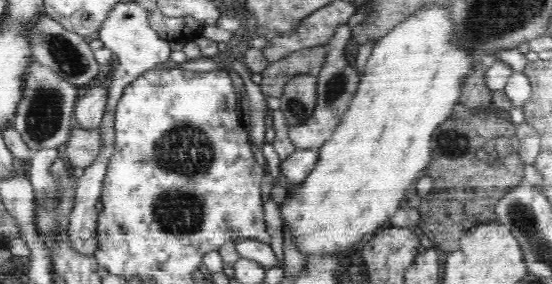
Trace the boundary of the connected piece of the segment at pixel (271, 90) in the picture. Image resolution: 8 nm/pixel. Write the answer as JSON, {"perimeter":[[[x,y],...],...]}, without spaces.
{"perimeter":[[[323,45],[308,46],[298,50],[292,50],[290,54],[284,54],[282,58],[271,61],[261,72],[261,89],[266,96],[280,98],[285,86],[296,75],[312,73],[318,76],[324,60],[327,58],[327,50]]]}

